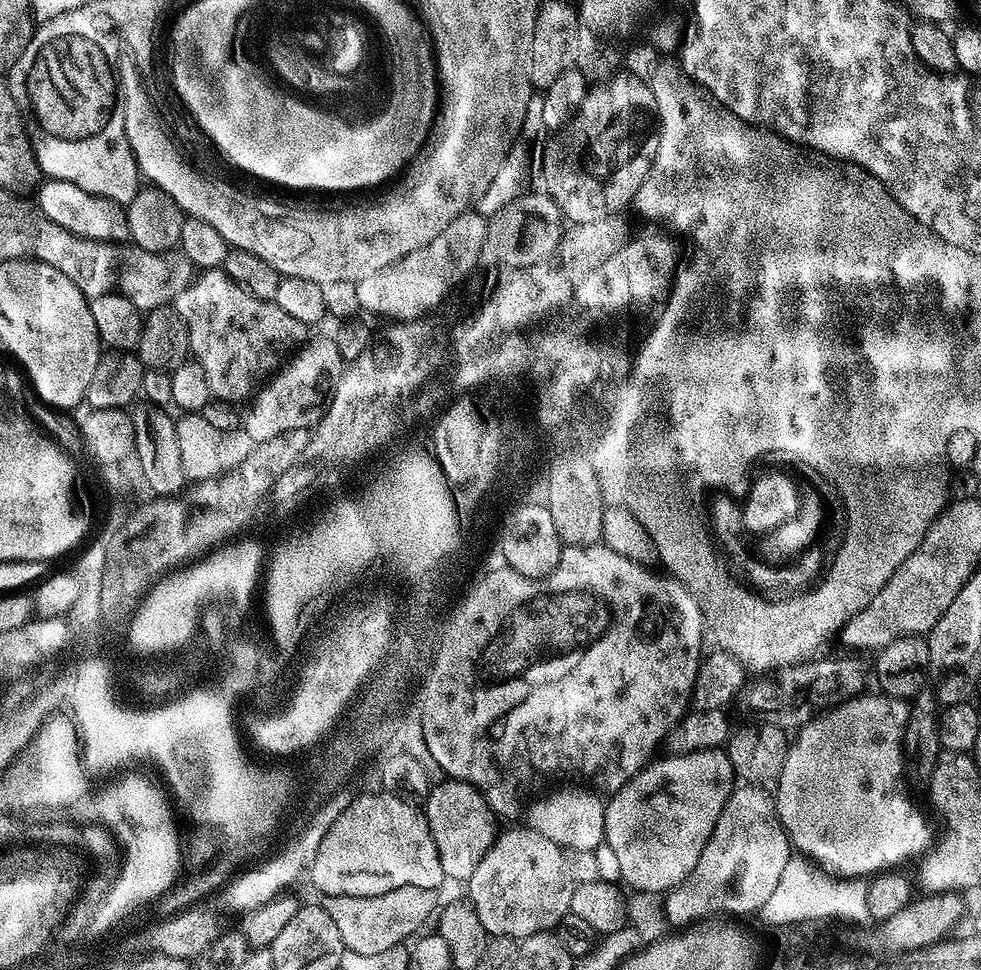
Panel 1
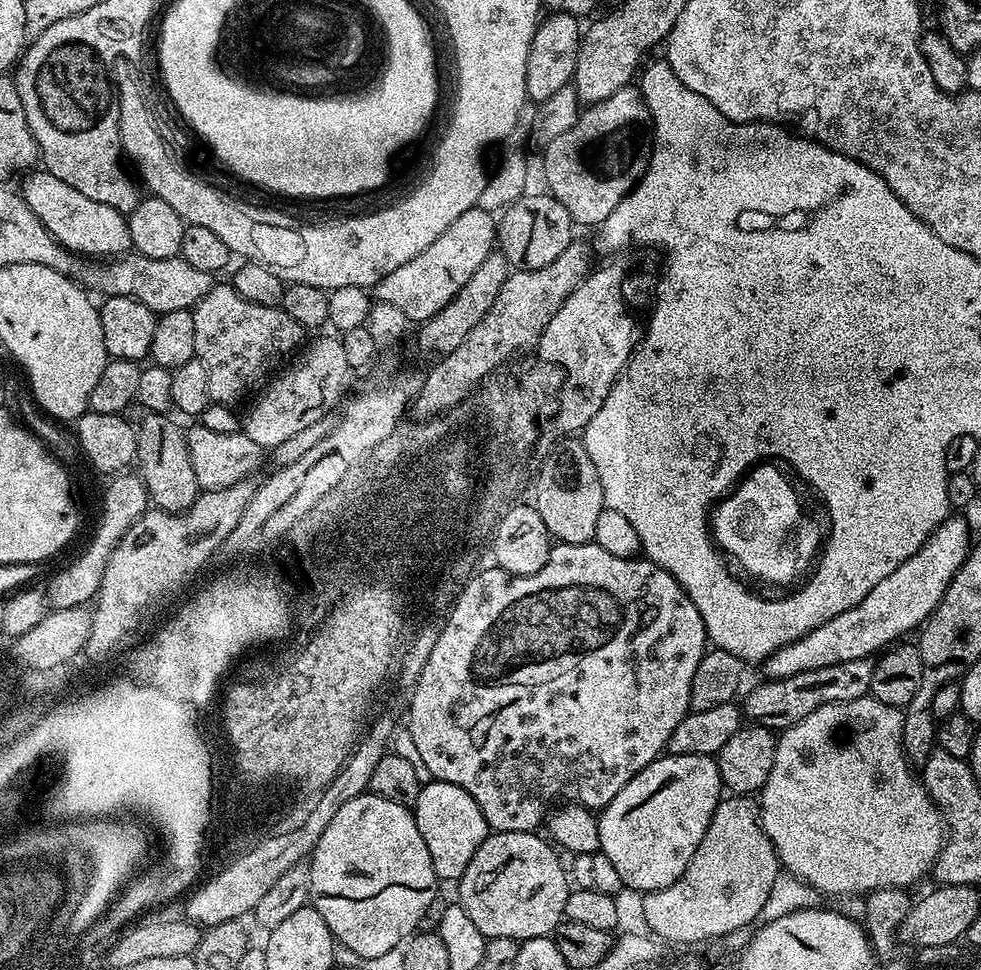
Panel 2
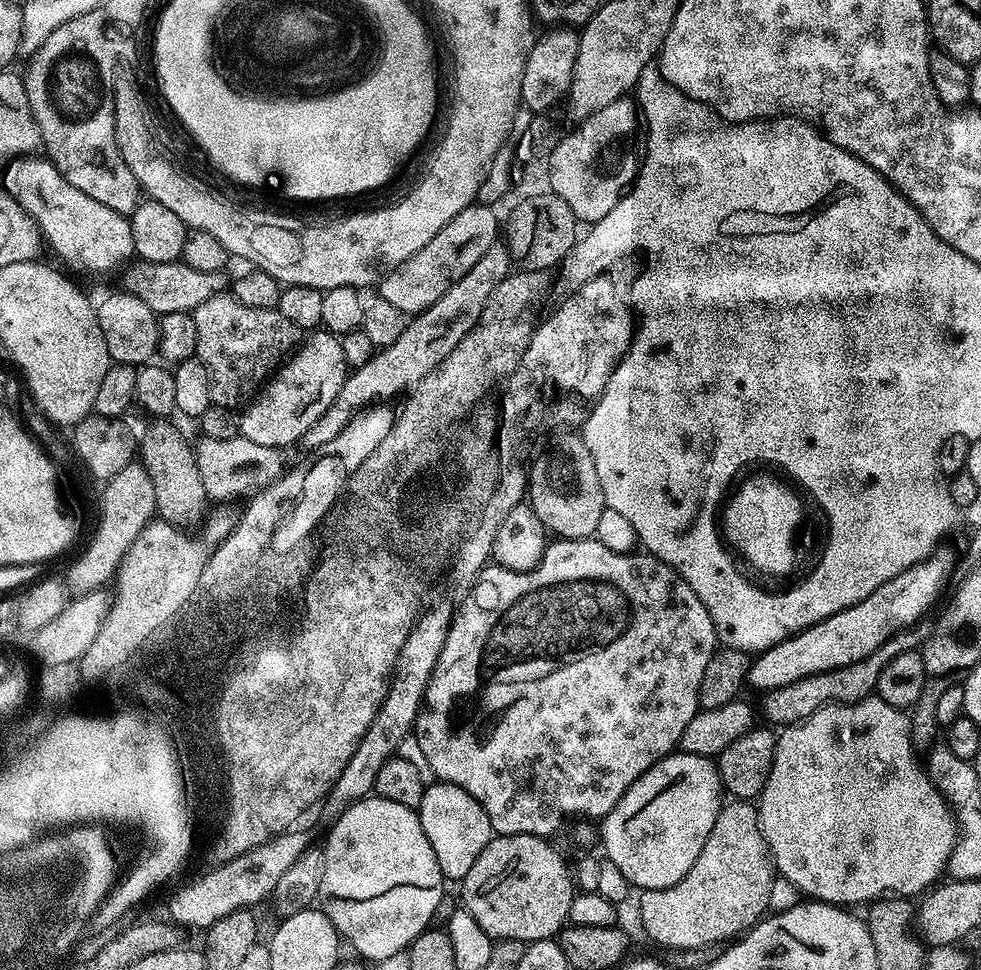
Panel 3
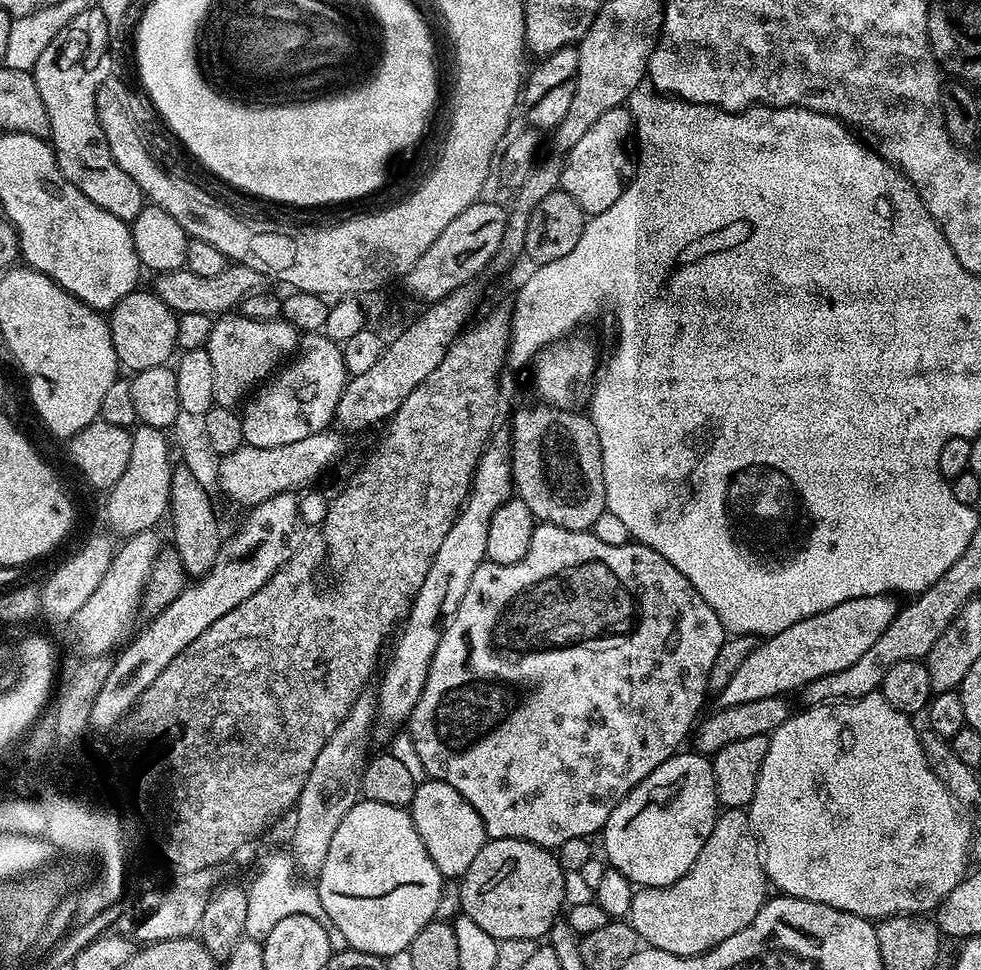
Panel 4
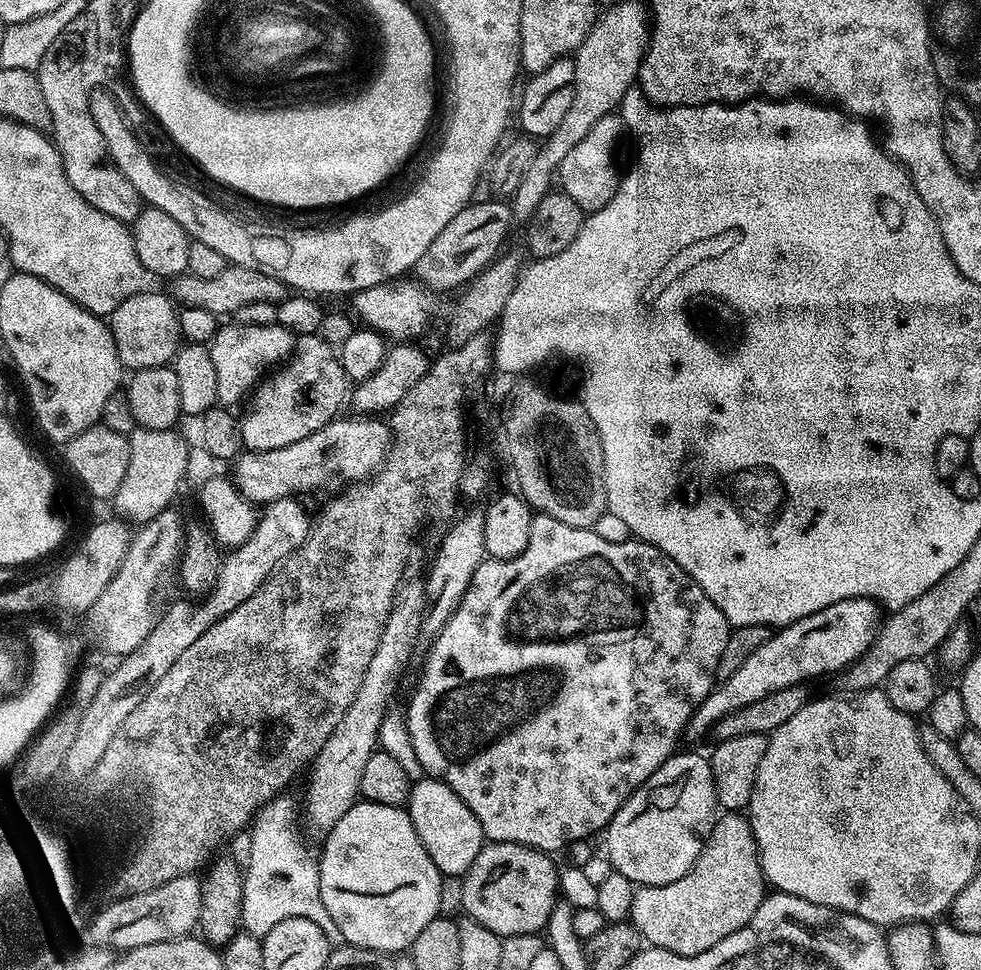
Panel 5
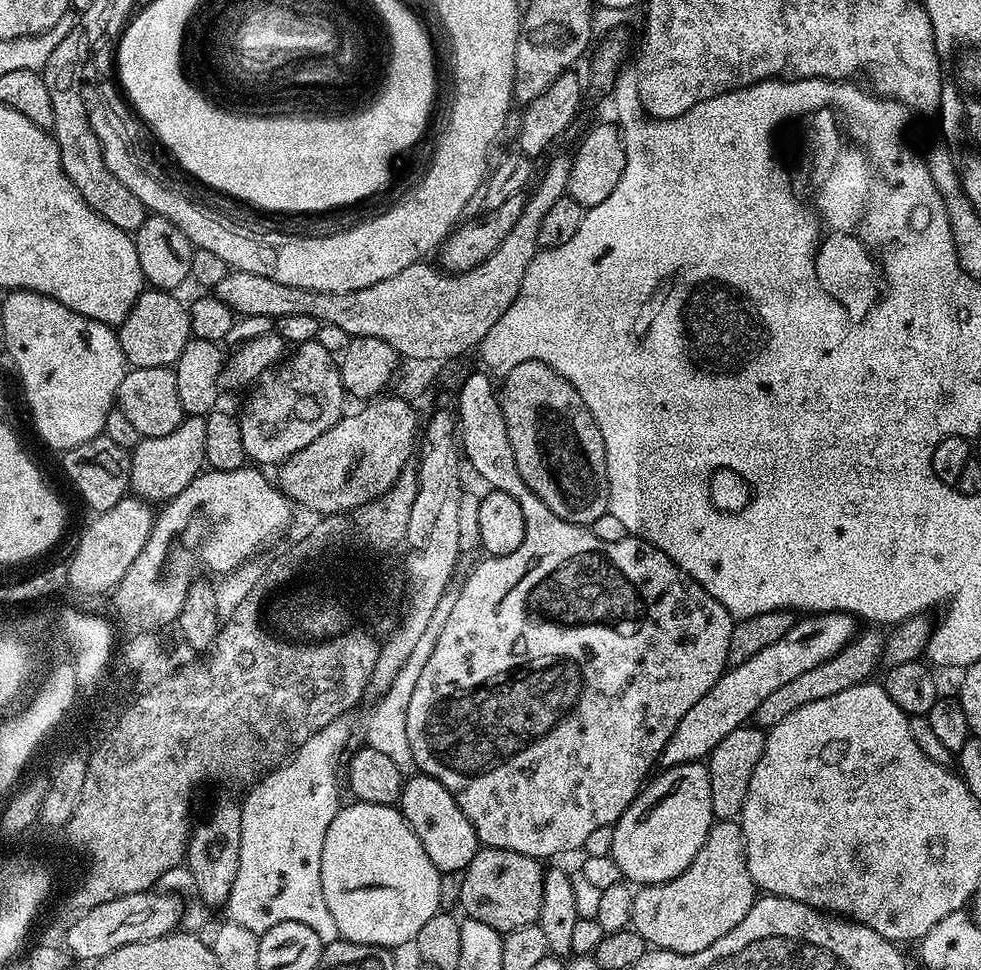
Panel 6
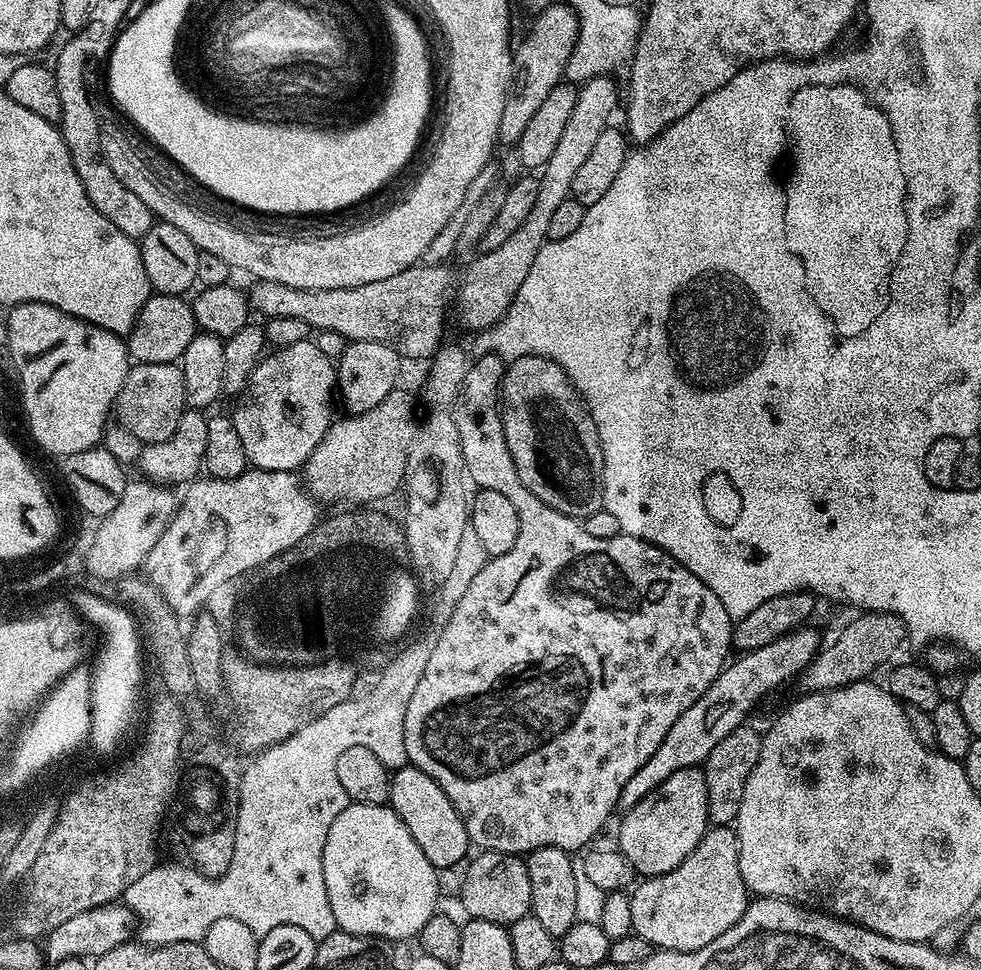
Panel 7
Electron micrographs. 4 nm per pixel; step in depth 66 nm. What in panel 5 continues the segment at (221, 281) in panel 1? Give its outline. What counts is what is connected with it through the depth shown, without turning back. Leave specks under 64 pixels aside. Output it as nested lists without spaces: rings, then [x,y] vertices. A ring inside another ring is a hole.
[[[229,322],[225,328],[224,325],[217,327],[216,337],[212,339],[210,347],[214,358],[214,371],[218,373],[219,403],[224,406],[236,406],[232,404],[238,403],[240,399],[243,401],[265,376],[287,361],[288,357],[292,355],[292,349],[296,347],[296,342],[297,337],[278,323],[270,326],[250,326]]]

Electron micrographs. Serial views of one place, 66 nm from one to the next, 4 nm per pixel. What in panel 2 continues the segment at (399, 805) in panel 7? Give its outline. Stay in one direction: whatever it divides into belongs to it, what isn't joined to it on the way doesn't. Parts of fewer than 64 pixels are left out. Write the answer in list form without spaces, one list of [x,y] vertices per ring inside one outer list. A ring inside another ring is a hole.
[[[429,780],[420,789],[420,797],[414,805],[416,825],[430,850],[432,865],[441,881],[459,881],[470,866],[474,854],[490,829],[478,802],[462,786],[454,786],[445,780]]]

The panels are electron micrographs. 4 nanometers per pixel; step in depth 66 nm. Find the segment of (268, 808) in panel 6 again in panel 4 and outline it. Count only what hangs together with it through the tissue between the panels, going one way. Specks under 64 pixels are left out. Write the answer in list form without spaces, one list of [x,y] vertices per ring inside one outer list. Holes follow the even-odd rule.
[[[276,852],[273,856],[266,857],[261,862],[260,869],[257,870],[256,877],[252,880],[252,885],[247,885],[246,888],[248,901],[246,902],[246,922],[243,935],[262,942],[270,934],[270,930],[274,930],[274,926],[278,926],[278,922],[282,922],[282,918],[305,916],[314,918],[314,922],[318,922],[318,926],[322,926],[322,930],[326,930],[333,952],[346,951],[348,943],[342,930],[338,930],[338,926],[334,926],[330,914],[326,914],[326,910],[322,910],[322,898],[318,894],[316,884],[308,880],[311,879],[301,875],[295,859],[289,853],[287,856],[284,852]]]

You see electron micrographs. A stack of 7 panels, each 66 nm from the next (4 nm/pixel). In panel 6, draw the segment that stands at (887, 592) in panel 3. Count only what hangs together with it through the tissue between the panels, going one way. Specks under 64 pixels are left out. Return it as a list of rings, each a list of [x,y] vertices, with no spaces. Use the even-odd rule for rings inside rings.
[[[817,612],[797,619],[792,629],[782,635],[778,642],[759,650],[758,654],[746,659],[741,665],[729,667],[720,675],[718,682],[690,706],[690,711],[682,714],[678,726],[674,726],[674,734],[670,734],[670,742],[660,751],[659,763],[664,768],[673,768],[679,764],[689,764],[695,760],[703,761],[730,734],[730,730],[747,725],[762,706],[769,694],[774,694],[778,686],[786,686],[786,682],[794,682],[798,674],[806,674],[806,670],[814,670],[814,666],[822,666],[838,650],[847,646],[849,640],[857,635],[857,617],[846,612]]]

